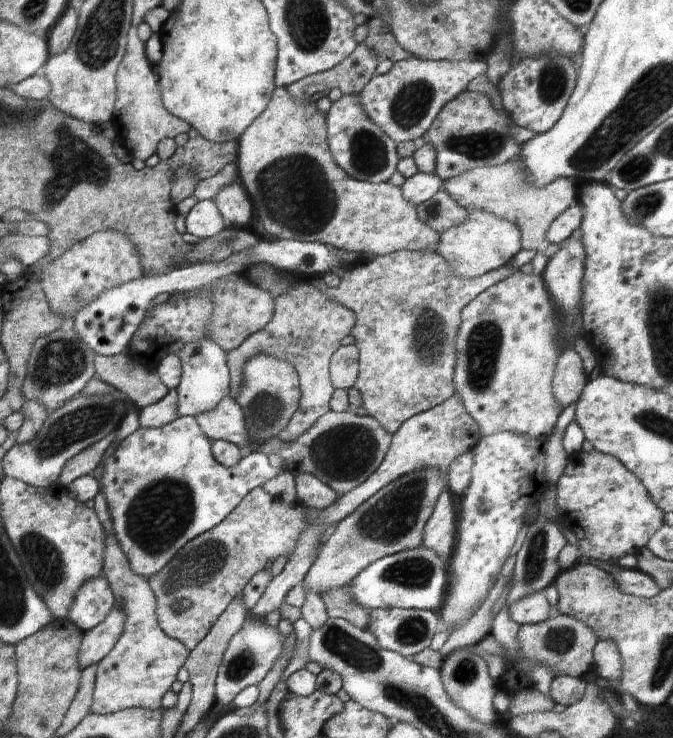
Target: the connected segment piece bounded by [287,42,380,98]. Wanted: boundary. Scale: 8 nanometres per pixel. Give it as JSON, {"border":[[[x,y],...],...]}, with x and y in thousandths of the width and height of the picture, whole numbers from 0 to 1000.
{"border":[[[539,57],[502,91],[458,103],[426,117],[440,133],[462,131],[504,119],[508,127],[535,127],[556,106],[563,80]]]}

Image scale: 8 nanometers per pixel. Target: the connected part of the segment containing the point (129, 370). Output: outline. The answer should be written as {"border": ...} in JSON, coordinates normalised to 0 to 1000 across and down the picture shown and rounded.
{"border":[[[181,478],[166,482],[141,480],[140,488],[143,509],[189,534],[205,556],[250,534],[251,526],[241,520],[233,503],[211,499],[211,489],[199,493]]]}

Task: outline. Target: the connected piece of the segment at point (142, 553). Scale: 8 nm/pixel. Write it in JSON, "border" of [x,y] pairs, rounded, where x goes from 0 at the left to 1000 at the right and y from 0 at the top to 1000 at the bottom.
{"border":[[[288,564],[264,565],[238,580],[205,580],[187,591],[153,627],[146,653],[158,676],[171,728],[196,775],[218,785],[238,775],[273,737],[324,714],[374,664],[389,660],[421,637],[419,631],[404,631],[395,615],[388,612],[363,614],[361,622],[342,634],[327,629],[318,617],[315,596]]]}

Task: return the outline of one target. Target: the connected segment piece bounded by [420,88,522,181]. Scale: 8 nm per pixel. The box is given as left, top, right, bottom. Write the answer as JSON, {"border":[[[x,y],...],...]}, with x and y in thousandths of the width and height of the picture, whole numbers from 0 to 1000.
{"border":[[[695,119],[658,145],[639,176],[626,186],[624,194],[645,198],[646,236],[660,245],[700,232],[701,228],[746,225],[768,214],[776,198],[758,184],[755,173],[761,168],[761,161],[750,148],[734,149],[728,144],[725,127],[704,125]]]}

